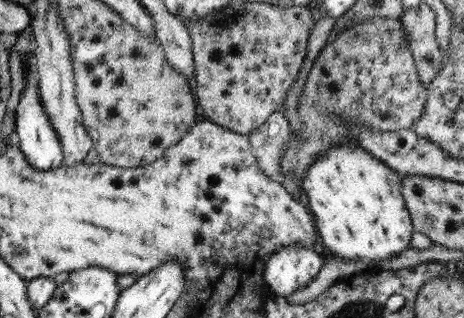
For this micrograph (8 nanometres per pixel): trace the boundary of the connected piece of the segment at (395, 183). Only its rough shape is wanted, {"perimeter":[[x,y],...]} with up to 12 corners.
{"perimeter":[[351,142],[301,178],[326,250],[385,262],[410,248],[401,177]]}

